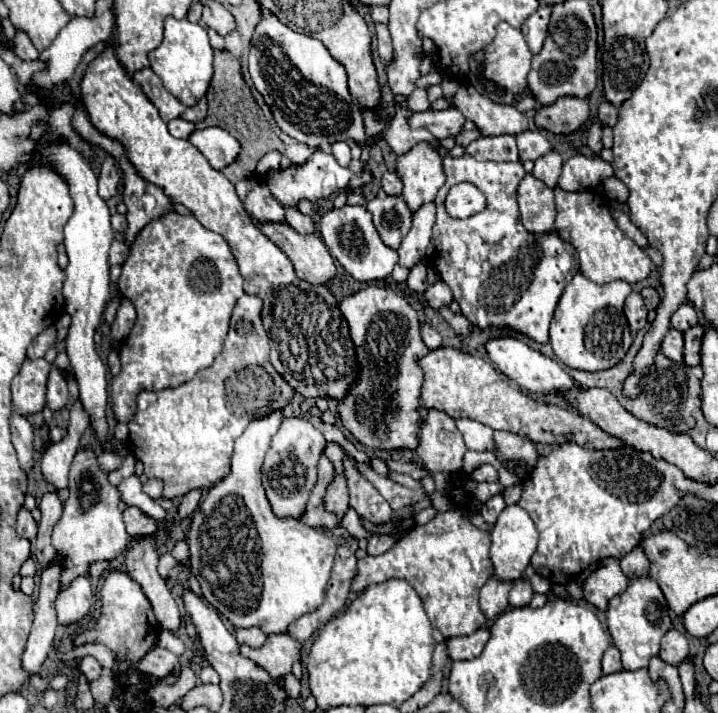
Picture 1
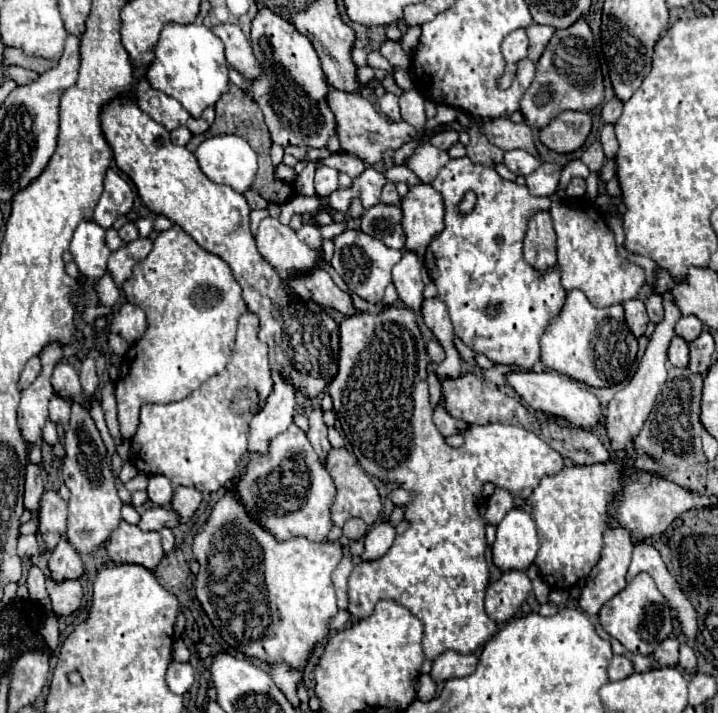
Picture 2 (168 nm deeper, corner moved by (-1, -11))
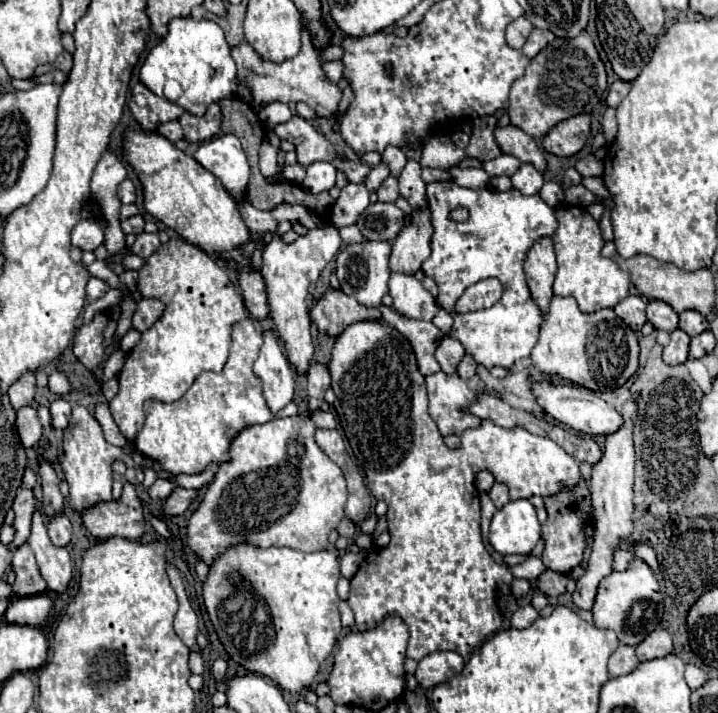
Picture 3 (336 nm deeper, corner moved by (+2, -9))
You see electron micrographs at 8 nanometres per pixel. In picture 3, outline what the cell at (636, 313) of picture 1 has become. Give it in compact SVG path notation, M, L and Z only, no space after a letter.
M628 295L624 301L620 301L614 311L616 315L632 329L632 331L640 331L642 325L646 323L646 303L642 301L642 297L638 295Z

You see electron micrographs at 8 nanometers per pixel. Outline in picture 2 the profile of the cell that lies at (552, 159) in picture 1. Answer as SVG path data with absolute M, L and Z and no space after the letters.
M541 163L541 167L527 177L527 187L535 197L551 197L561 179L561 167L555 163Z

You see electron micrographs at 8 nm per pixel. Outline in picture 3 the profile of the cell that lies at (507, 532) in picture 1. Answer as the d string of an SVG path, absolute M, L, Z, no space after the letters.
M528 499L508 501L490 521L490 545L500 555L528 555L540 539L536 509Z

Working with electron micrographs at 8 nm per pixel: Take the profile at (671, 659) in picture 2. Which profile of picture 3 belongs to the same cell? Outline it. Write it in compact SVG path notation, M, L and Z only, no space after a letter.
M662 627L654 629L654 633L650 633L650 637L646 637L646 641L636 645L636 655L638 655L640 661L666 657L670 653L672 653L672 637Z

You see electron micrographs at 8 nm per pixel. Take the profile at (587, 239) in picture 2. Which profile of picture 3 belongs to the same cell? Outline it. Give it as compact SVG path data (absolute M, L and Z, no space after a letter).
M574 205L558 207L556 219L558 219L558 229L552 237L558 263L556 279L552 285L554 295L574 297L584 313L594 313L604 307L614 307L630 291L630 273L622 271L612 259L600 255L604 239L600 235L598 223L584 207L574 207Z

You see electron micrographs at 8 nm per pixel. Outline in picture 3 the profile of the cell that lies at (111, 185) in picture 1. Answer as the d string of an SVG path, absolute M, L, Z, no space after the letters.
M124 179L120 185L118 185L118 197L122 203L134 203L136 201L136 187L130 179Z

